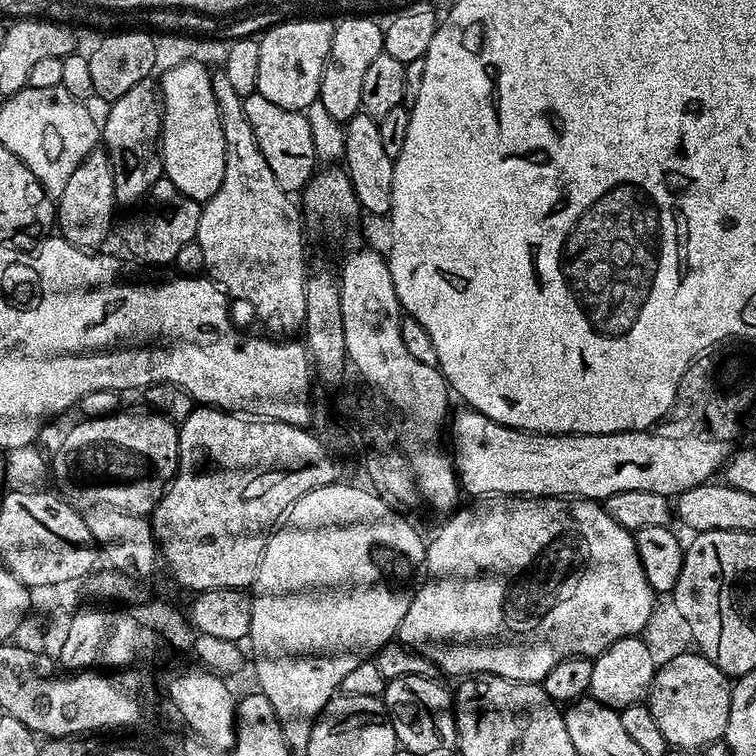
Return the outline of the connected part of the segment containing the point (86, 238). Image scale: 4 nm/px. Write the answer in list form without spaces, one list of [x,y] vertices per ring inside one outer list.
[[[93,150],[80,163],[78,170],[70,174],[62,194],[55,201],[55,227],[66,242],[85,250],[96,250],[108,236],[112,228],[112,215],[118,211],[116,195],[114,194],[114,176],[108,161],[108,153],[103,150]]]

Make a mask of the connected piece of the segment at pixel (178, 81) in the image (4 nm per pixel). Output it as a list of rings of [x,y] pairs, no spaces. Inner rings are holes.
[[[186,60],[173,69],[166,70],[159,77],[158,96],[162,101],[162,127],[158,147],[162,157],[162,172],[182,194],[201,202],[209,200],[222,186],[222,174],[226,170],[226,142],[222,138],[222,122],[218,118],[218,106],[214,102],[212,75],[205,65]]]

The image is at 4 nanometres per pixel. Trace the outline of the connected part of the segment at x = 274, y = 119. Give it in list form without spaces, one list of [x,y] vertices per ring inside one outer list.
[[[253,94],[244,97],[246,118],[250,118],[250,126],[254,130],[254,138],[258,142],[258,150],[262,150],[262,158],[274,170],[274,178],[278,178],[278,186],[289,194],[299,193],[308,185],[317,171],[316,136],[312,133],[312,124],[303,111],[294,108],[274,106],[270,98]]]

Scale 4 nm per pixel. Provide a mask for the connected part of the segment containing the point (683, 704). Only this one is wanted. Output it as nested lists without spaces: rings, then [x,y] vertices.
[[[691,650],[657,667],[646,703],[668,745],[673,749],[691,750],[723,741],[730,718],[731,697],[729,677],[699,651]]]

